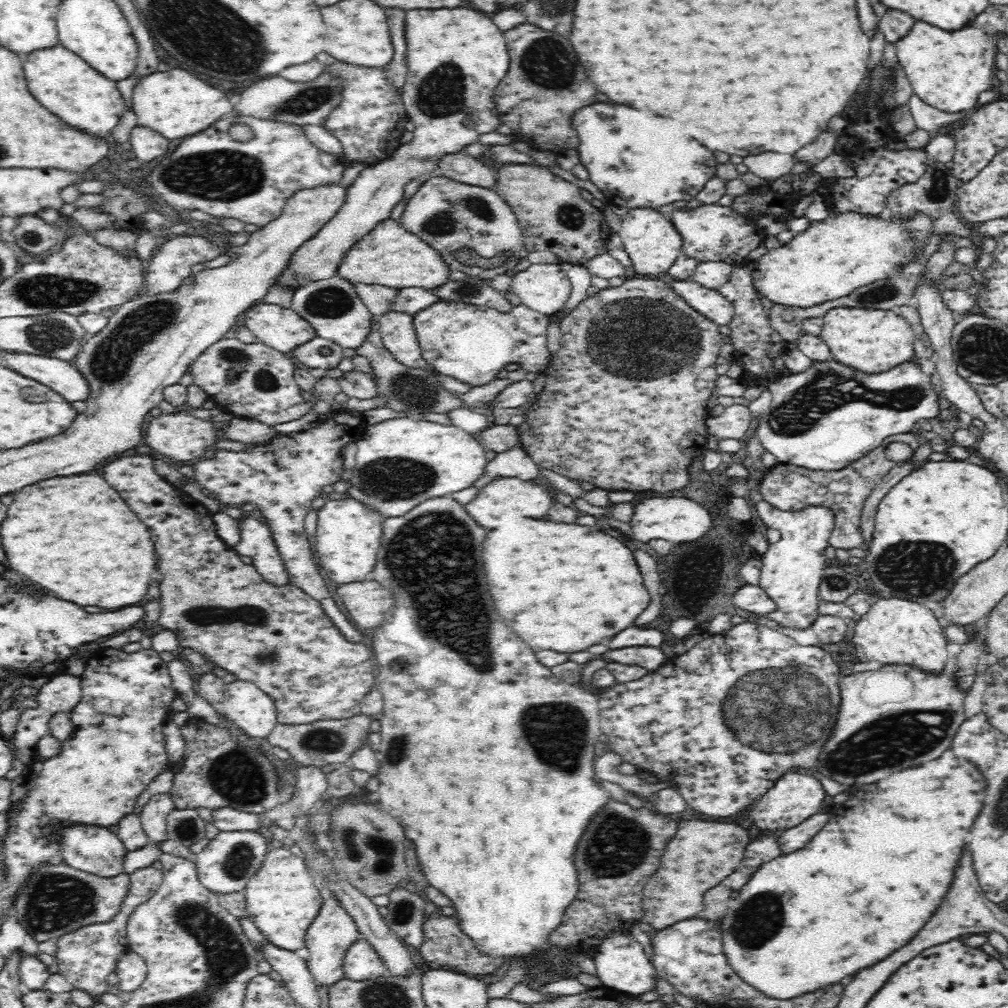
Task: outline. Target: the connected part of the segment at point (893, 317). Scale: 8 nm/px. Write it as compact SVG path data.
M837 308L823 316L823 330L819 334L821 340L830 351L831 361L844 368L850 368L855 375L882 375L900 368L902 364L915 361L917 341L910 325L897 313L897 311L881 311L866 309Z

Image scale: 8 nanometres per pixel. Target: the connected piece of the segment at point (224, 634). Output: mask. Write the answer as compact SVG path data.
M132 455L114 457L116 460L104 464L102 470L102 478L114 488L118 490L120 498L132 508L132 512L148 526L152 540L156 544L156 552L158 552L158 570L160 570L160 580L158 580L158 588L160 588L160 606L158 626L162 631L170 631L176 635L178 644L181 649L190 648L198 654L202 654L206 660L210 660L215 667L222 668L230 674L234 674L238 681L253 682L258 688L261 688L268 696L273 697L277 713L278 723L284 724L300 724L300 722L314 722L314 720L340 720L342 718L350 718L361 713L360 703L364 700L367 694L370 694L375 686L376 663L373 658L372 648L366 648L364 644L356 644L350 642L334 624L334 621L326 615L322 605L313 596L304 592L296 584L288 582L286 584L274 584L273 581L268 581L258 572L258 569L253 564L245 564L240 559L240 554L235 549L230 548L218 535L216 523L212 519L213 512L210 511L204 504L198 502L182 490L179 486L165 480L158 473L158 468L154 457L150 455Z

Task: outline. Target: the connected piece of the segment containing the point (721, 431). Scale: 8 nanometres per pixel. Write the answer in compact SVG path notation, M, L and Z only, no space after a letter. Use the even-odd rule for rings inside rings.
M734 404L728 406L720 416L709 417L706 421L707 431L715 440L724 440L724 438L732 438L732 440L747 439L753 423L750 420L750 411L748 407Z

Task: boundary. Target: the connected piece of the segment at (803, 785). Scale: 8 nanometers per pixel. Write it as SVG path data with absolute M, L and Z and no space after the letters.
M790 772L784 778L778 778L774 782L774 788L770 790L770 796L758 798L758 802L753 804L753 811L750 812L750 819L754 826L760 830L776 831L778 829L790 829L798 826L820 812L825 811L826 792L822 788L822 784L810 776L810 774L798 774L798 772Z

